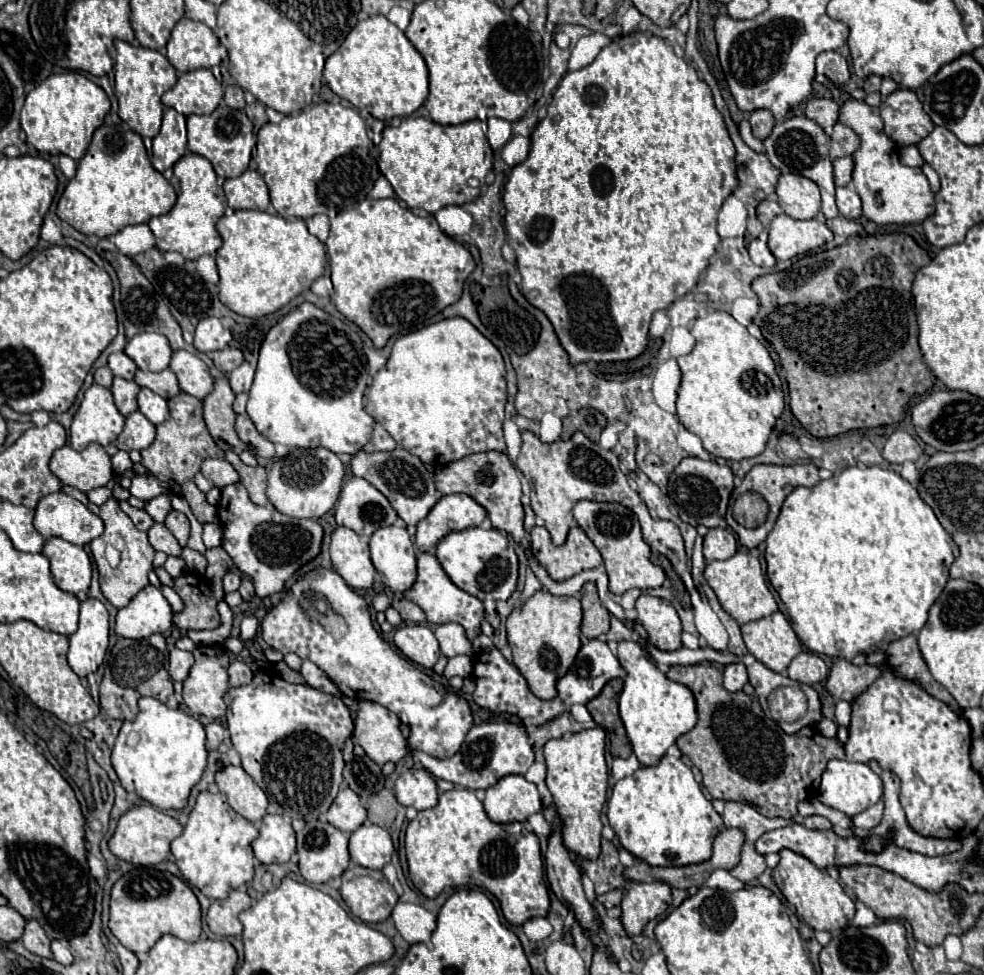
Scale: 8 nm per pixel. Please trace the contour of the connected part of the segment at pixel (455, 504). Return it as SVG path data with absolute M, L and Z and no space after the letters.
M470 495L440 497L430 513L418 523L416 543L422 549L432 549L448 533L478 527L486 517L486 509L478 505Z

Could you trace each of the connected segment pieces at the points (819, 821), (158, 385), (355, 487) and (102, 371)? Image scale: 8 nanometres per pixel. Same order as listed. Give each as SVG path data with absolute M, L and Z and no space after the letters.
M812 815L812 817L806 817L804 823L806 827L810 829L832 829L832 823L826 819L826 817L818 817L818 815Z
M138 369L136 375L134 375L134 381L140 387L146 387L146 389L158 393L164 399L170 399L170 397L180 393L178 379L170 369L164 369L164 371L158 371L158 373L150 373L150 371L140 371Z
M362 477L344 483L334 511L336 523L352 529L362 539L370 539L378 527L392 525L398 519L388 499Z
M100 367L94 371L94 381L102 387L110 387L112 385L112 371L110 367Z

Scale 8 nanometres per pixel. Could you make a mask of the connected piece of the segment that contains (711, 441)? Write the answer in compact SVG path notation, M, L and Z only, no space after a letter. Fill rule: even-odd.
M710 311L704 317L698 317L690 333L696 339L692 353L678 357L678 365L682 371L682 383L676 399L676 415L680 423L694 435L702 439L704 449L712 457L722 457L728 461L742 461L748 457L756 457L764 451L768 437L774 429L776 419L784 411L784 391L780 377L776 373L774 361L768 349L748 333L744 325L740 325L726 311Z

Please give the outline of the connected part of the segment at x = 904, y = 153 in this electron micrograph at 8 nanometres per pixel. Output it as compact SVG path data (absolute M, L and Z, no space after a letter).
M908 145L908 147L902 147L900 149L900 161L904 165L910 165L910 167L922 167L924 165L924 159L918 151L916 145Z

